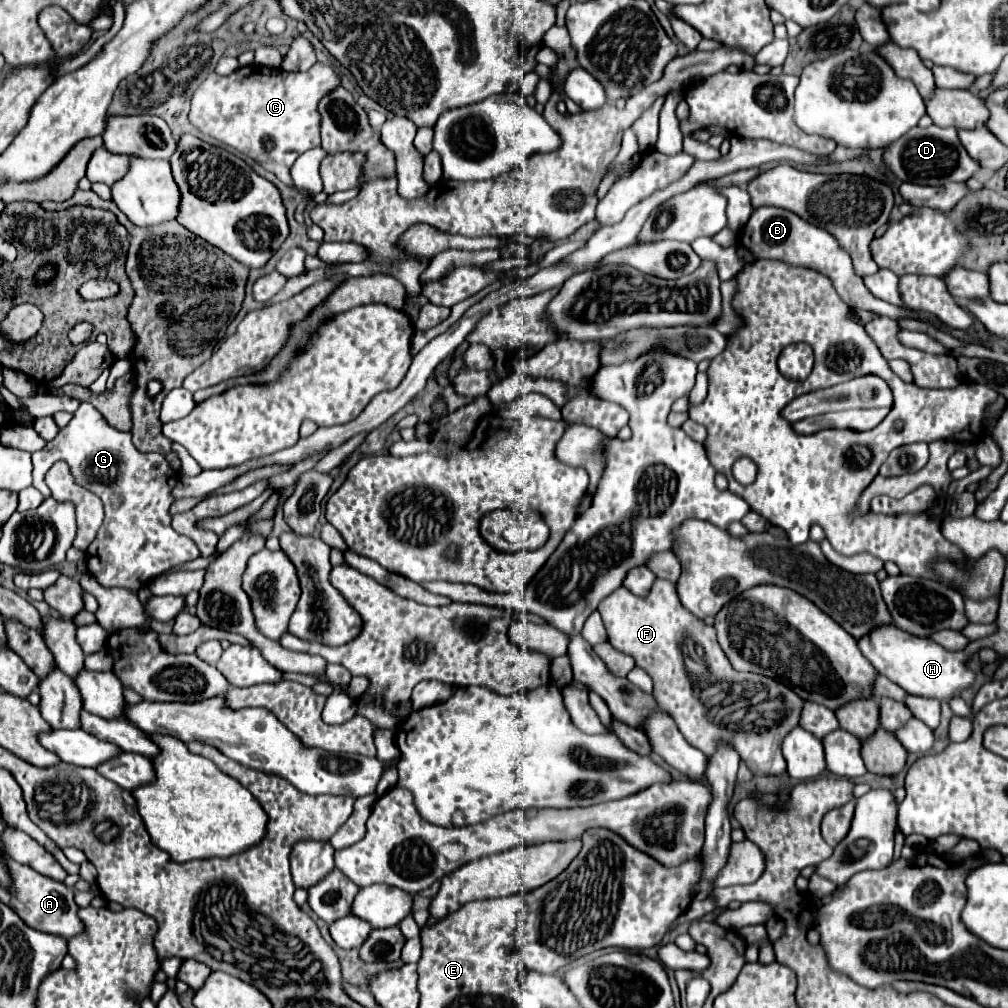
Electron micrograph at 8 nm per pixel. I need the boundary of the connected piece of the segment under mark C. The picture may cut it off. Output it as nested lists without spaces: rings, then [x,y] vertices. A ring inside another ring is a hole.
[[[316,62],[310,70],[306,72],[286,72],[286,70],[268,70],[260,68],[256,64],[238,68],[230,76],[220,76],[220,74],[210,74],[204,84],[194,92],[192,96],[192,106],[188,120],[194,124],[202,134],[208,134],[238,152],[250,156],[256,160],[260,166],[264,166],[268,172],[274,172],[284,184],[290,184],[290,166],[294,160],[304,154],[310,148],[320,146],[320,112],[318,112],[318,102],[332,90],[340,86],[340,76],[330,70],[330,66]]]

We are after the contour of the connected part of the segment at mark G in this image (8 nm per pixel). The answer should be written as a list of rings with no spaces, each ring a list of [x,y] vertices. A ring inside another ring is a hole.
[[[88,402],[80,404],[80,408],[78,408],[78,412],[74,412],[74,418],[70,420],[70,424],[61,428],[52,442],[48,442],[40,452],[32,454],[34,486],[42,492],[42,496],[50,496],[50,488],[44,482],[44,474],[56,460],[66,460],[66,458],[68,458],[68,464],[70,464],[78,484],[90,488],[104,502],[104,522],[96,534],[96,540],[90,544],[90,548],[86,552],[90,574],[96,576],[96,580],[102,586],[122,586],[122,588],[138,590],[146,582],[156,578],[158,574],[166,572],[168,568],[200,556],[196,544],[190,538],[174,532],[170,526],[168,508],[174,502],[174,500],[170,500],[170,490],[178,482],[178,472],[166,464],[162,454],[156,454],[156,452],[144,454],[144,452],[136,450],[136,446],[132,444],[132,434],[112,428],[104,420],[104,416],[98,410],[94,410],[94,406]]]

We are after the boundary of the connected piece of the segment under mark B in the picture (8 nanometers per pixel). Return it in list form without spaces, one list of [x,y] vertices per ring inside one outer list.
[[[760,206],[752,212],[750,220],[742,228],[740,242],[756,256],[756,258],[774,258],[774,260],[784,260],[794,266],[808,266],[814,268],[826,276],[832,278],[834,288],[838,290],[840,298],[846,300],[846,304],[852,310],[872,310],[882,316],[888,316],[892,320],[902,318],[902,308],[896,308],[880,298],[876,298],[862,282],[862,278],[854,276],[852,260],[850,254],[840,246],[840,242],[824,228],[814,226],[800,218],[798,214],[784,210],[784,208],[774,208],[774,206]]]

